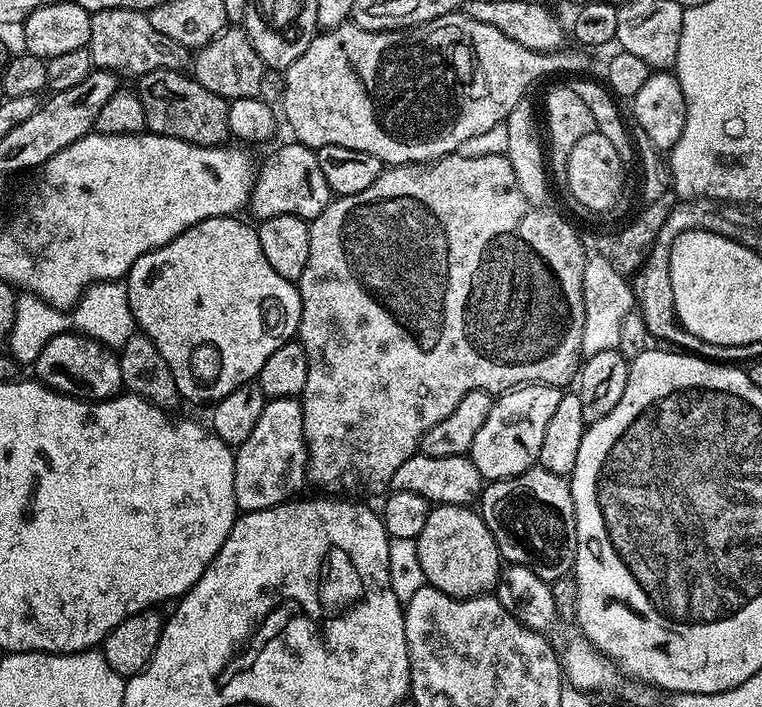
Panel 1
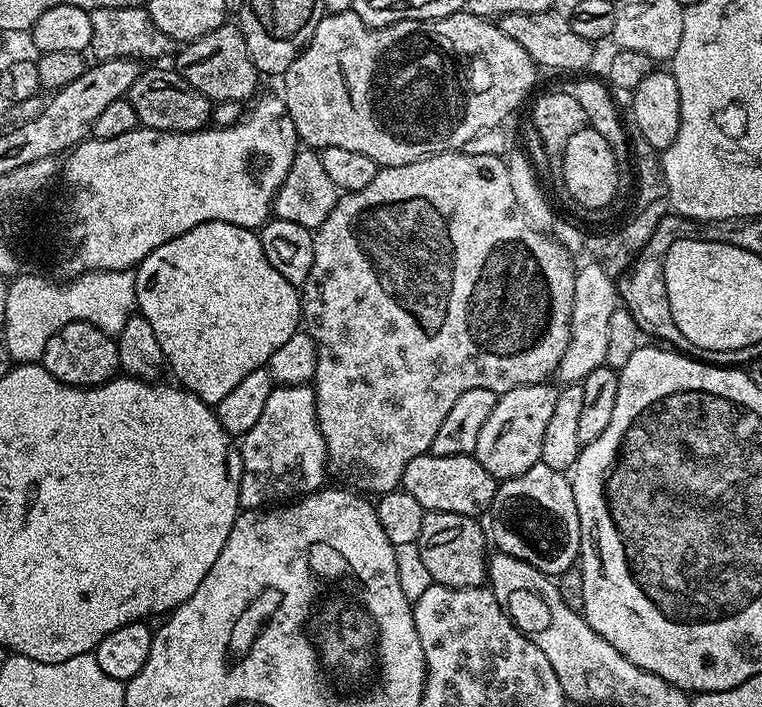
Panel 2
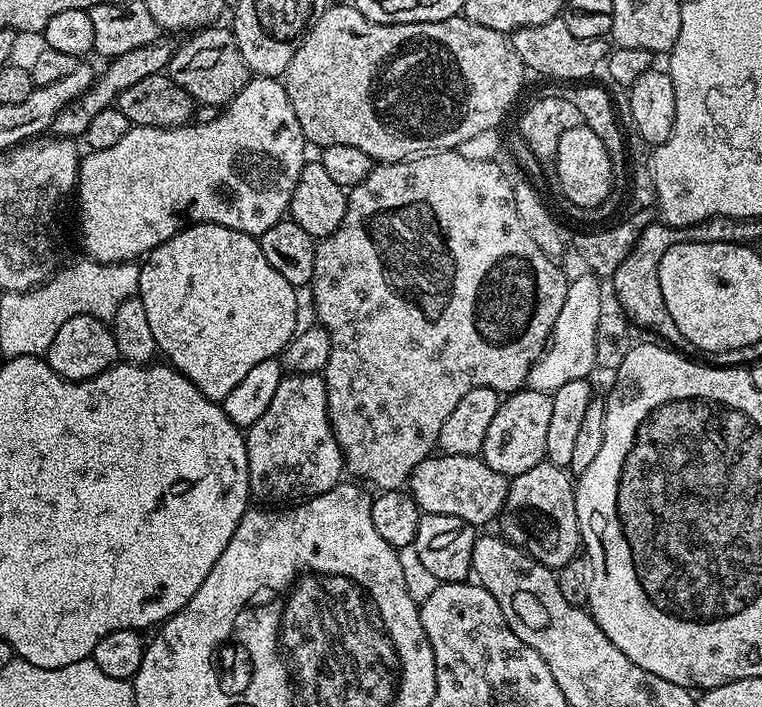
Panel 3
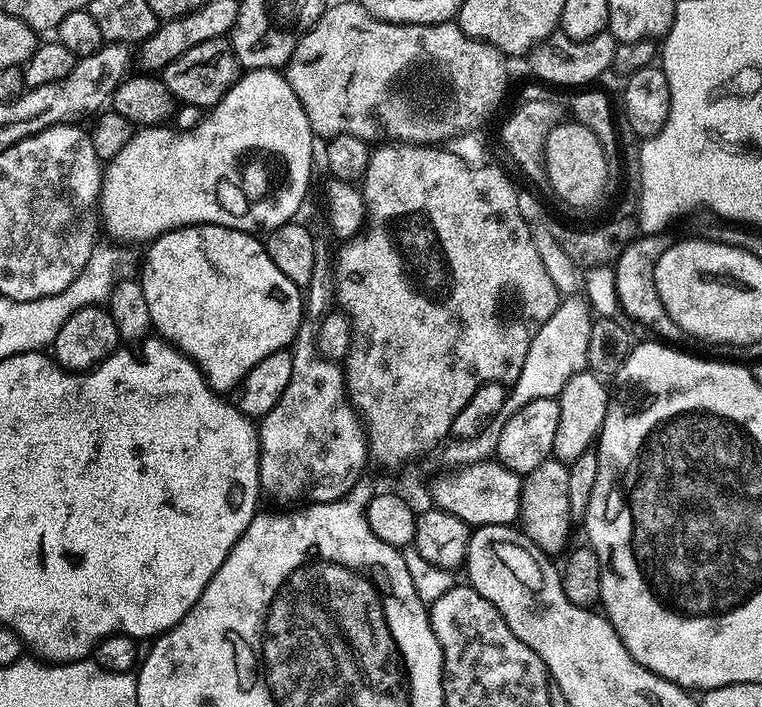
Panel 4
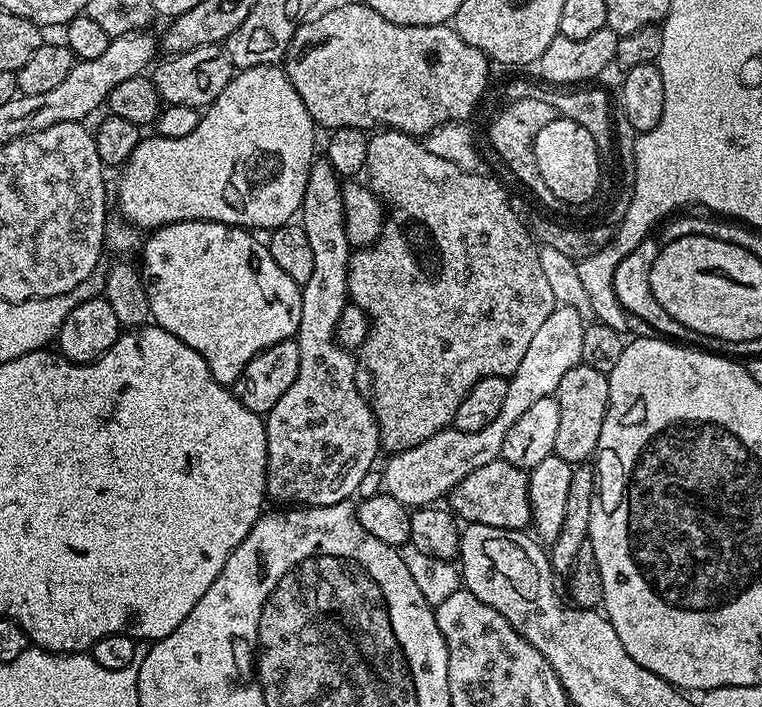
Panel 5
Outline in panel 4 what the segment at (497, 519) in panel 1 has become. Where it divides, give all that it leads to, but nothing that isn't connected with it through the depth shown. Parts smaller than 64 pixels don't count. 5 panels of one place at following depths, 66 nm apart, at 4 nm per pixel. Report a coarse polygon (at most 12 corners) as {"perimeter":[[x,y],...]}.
{"perimeter":[[568,464],[523,477],[518,527],[546,553],[569,547]]}

